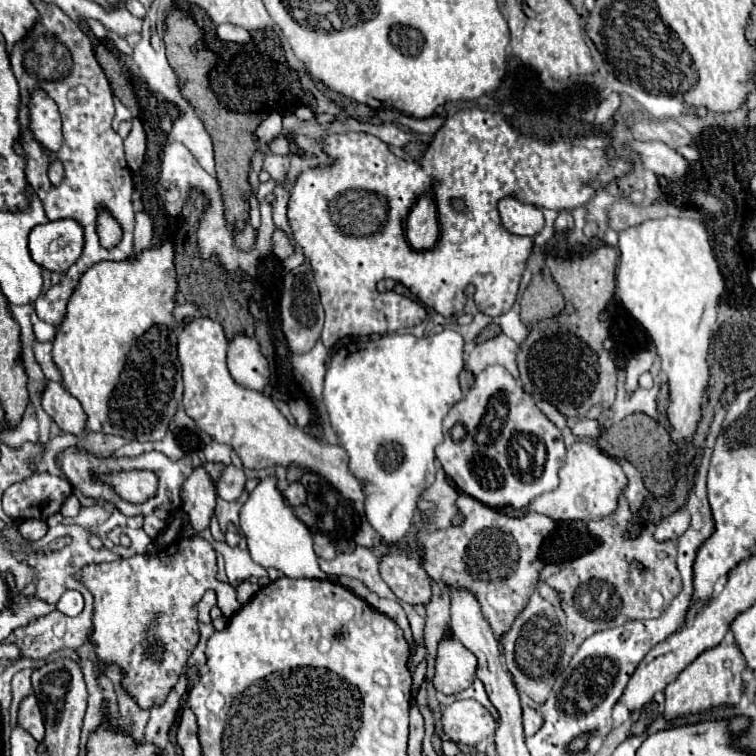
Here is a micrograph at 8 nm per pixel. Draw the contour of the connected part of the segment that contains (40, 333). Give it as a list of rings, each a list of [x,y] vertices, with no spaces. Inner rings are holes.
[[[45,322],[33,324],[33,330],[36,339],[39,339],[39,341],[53,341],[56,333],[55,326]]]

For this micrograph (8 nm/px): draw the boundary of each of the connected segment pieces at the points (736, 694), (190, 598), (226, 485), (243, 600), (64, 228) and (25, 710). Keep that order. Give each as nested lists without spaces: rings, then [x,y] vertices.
[[[733,643],[717,645],[705,653],[701,653],[685,671],[679,673],[675,681],[671,681],[665,687],[665,711],[663,717],[667,721],[685,717],[685,715],[697,715],[705,713],[717,707],[735,707],[741,699],[743,679],[741,673],[745,671],[745,657]]]
[[[199,535],[169,545],[167,553],[159,551],[153,555],[133,555],[129,559],[117,559],[113,563],[87,565],[77,571],[77,579],[93,593],[95,599],[91,617],[93,629],[89,635],[95,645],[95,655],[103,665],[115,663],[123,669],[121,687],[137,701],[141,709],[161,705],[175,687],[179,675],[185,671],[185,663],[199,641],[195,605],[209,587],[219,585],[215,575],[215,551],[211,543]]]
[[[229,465],[227,473],[223,473],[217,483],[217,495],[225,501],[237,501],[245,493],[245,483],[247,483],[247,477],[243,469]]]
[[[243,581],[238,587],[238,602],[241,605],[247,604],[247,601],[259,591],[259,585],[255,583],[249,583],[249,581]]]
[[[73,219],[49,221],[29,233],[31,259],[47,269],[65,273],[83,251],[83,229]]]
[[[29,695],[21,701],[19,713],[17,713],[17,725],[29,731],[33,739],[42,741],[45,736],[45,726],[43,724],[43,715],[41,713],[39,702],[34,695]]]

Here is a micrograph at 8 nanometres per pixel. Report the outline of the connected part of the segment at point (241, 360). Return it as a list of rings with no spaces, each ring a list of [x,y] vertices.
[[[237,335],[229,343],[227,367],[235,383],[245,389],[263,391],[269,383],[267,359],[261,355],[259,343],[253,337]]]

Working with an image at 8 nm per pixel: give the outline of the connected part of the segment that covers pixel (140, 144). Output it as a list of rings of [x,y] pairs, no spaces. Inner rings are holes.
[[[133,119],[133,129],[129,137],[125,139],[125,159],[127,165],[137,171],[137,167],[143,165],[143,155],[145,155],[145,131],[139,119]]]

